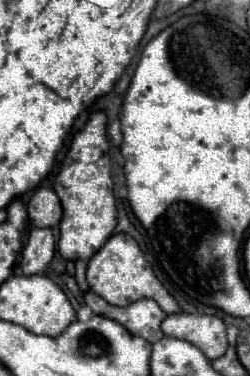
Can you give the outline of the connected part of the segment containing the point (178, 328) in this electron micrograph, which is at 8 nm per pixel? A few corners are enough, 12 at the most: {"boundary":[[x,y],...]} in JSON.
{"boundary":[[170,314],[162,332],[198,346],[208,360],[228,348],[218,316]]}

